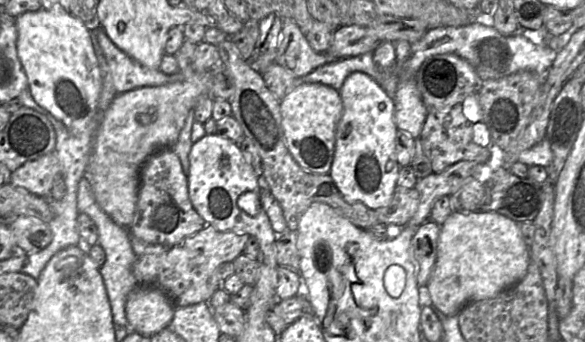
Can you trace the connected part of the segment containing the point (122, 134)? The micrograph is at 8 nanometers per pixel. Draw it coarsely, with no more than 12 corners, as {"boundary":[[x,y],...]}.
{"boundary":[[209,73],[117,94],[86,176],[126,229],[140,169],[176,142]]}

